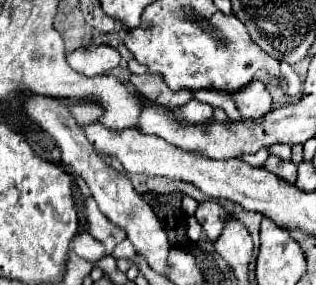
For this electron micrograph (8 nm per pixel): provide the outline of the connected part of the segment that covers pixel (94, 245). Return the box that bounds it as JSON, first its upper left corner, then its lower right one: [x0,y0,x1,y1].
[72,233,106,263]

